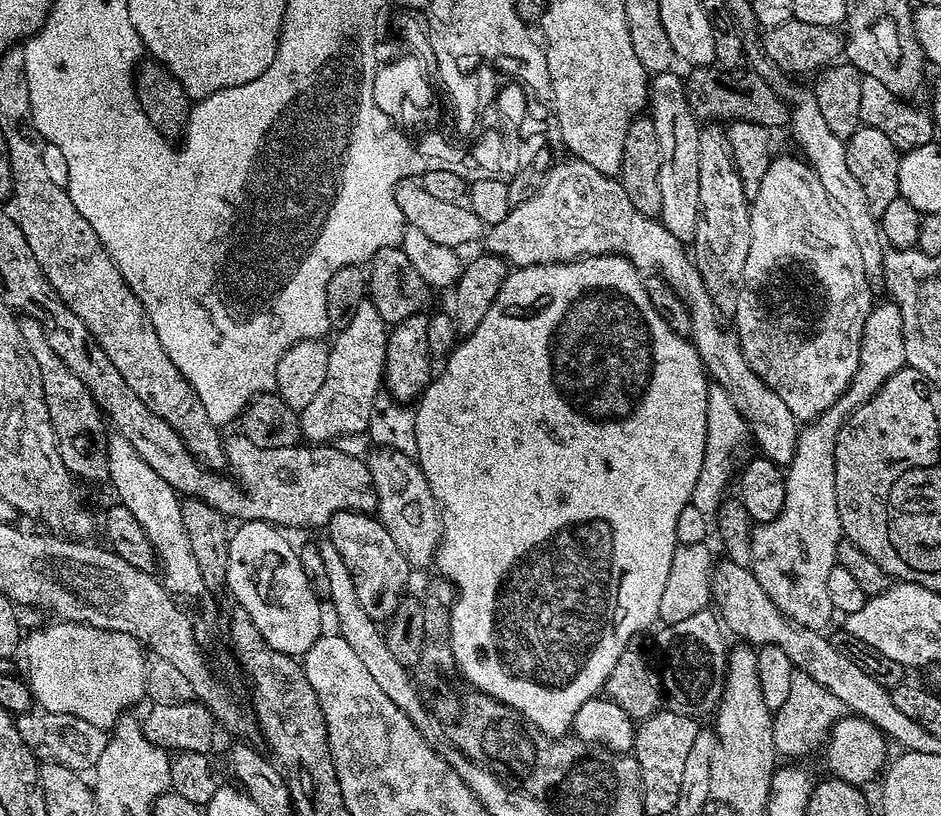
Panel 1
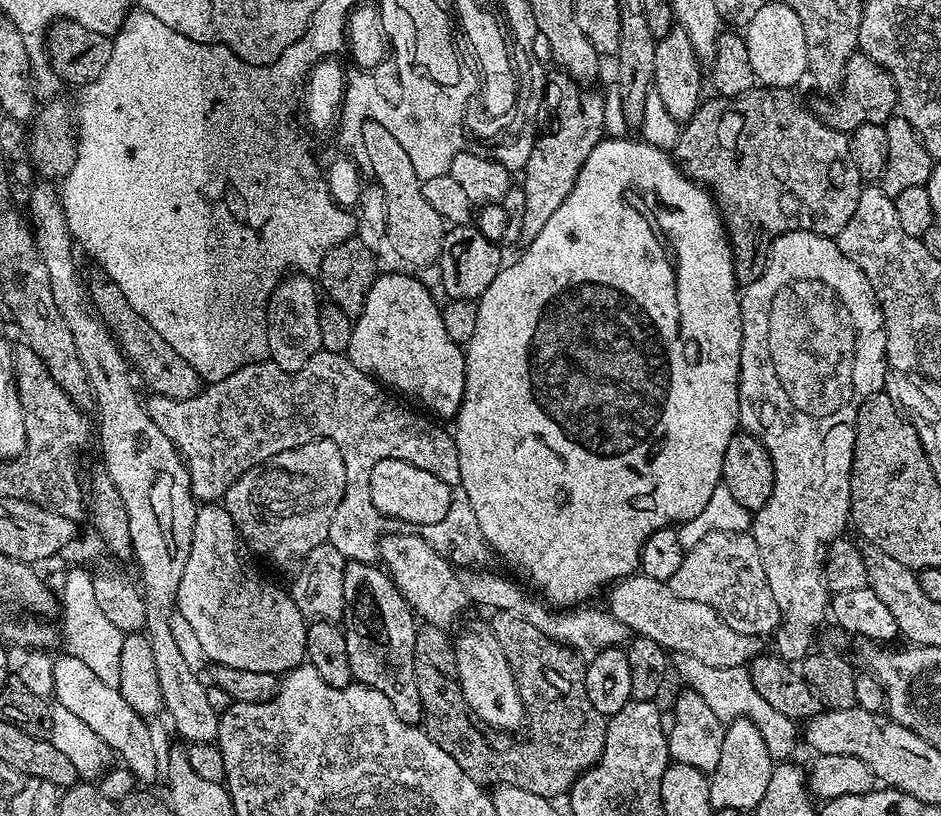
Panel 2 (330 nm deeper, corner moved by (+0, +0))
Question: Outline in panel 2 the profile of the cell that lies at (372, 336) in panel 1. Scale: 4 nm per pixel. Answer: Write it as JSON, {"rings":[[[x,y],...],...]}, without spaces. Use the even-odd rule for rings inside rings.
{"rings":[[[313,438],[293,444],[290,450],[282,450],[259,468],[250,469],[247,476],[239,476],[224,492],[222,507],[236,527],[237,537],[246,548],[248,543],[250,551],[257,552],[276,564],[288,564],[291,560],[300,562],[327,541],[331,516],[339,500],[344,497],[345,486],[346,466],[342,462],[342,450],[338,450],[332,440]]]}

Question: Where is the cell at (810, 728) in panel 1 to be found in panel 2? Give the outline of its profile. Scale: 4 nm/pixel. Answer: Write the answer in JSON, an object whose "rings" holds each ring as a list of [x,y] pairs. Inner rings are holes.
{"rings":[[[707,666],[707,668],[704,668],[704,688],[699,688],[695,692],[698,694],[704,692],[702,698],[706,698],[710,710],[713,710],[718,719],[725,724],[745,718],[754,721],[766,742],[766,748],[770,750],[773,761],[784,762],[791,757],[788,755],[795,750],[796,740],[798,744],[797,721],[786,718],[786,714],[774,710],[774,706],[770,706],[770,702],[766,702],[762,698],[762,694],[758,694],[752,675],[746,666]]]}

